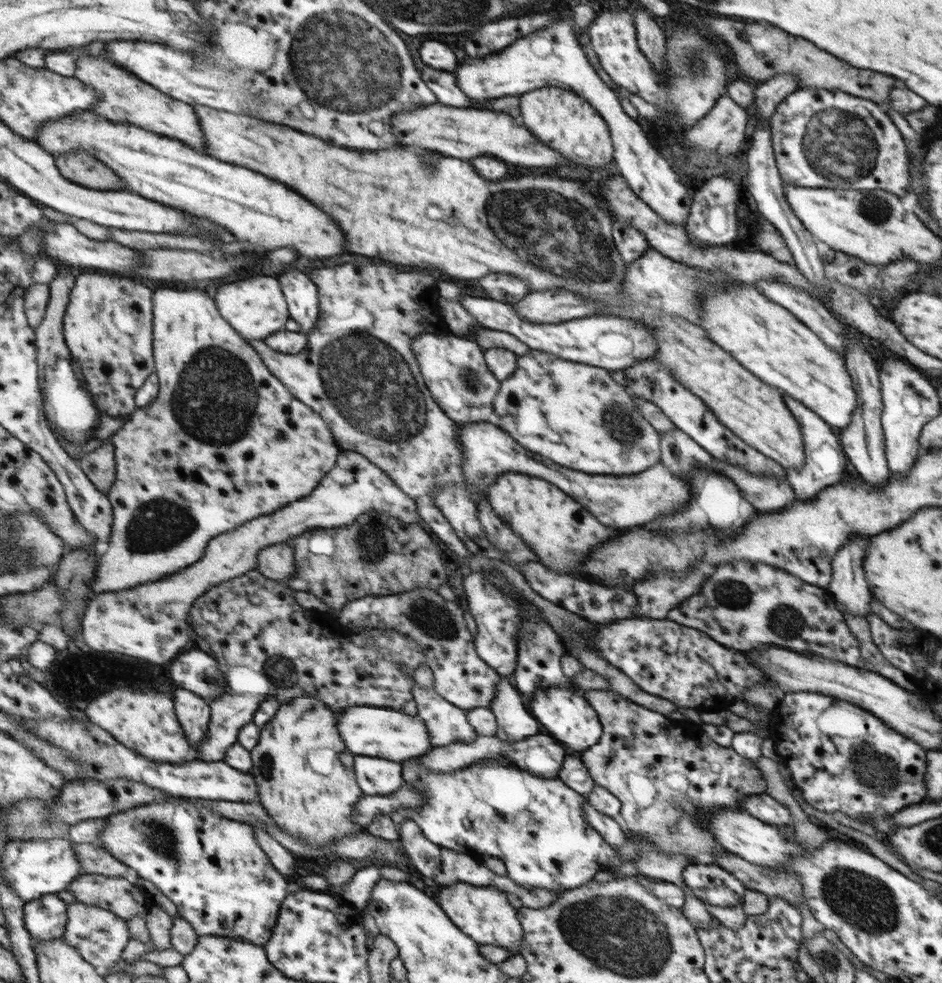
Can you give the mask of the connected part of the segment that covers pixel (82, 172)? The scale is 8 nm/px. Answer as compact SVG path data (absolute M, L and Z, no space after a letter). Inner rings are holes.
M76 150L69 152L67 156L59 156L56 164L69 180L87 188L101 188L102 191L127 190L123 178L119 178L108 164L97 159L97 155L86 150Z

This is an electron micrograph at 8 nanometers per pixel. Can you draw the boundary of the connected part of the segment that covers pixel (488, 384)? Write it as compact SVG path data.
M425 332L412 340L412 350L419 362L420 376L432 399L455 422L461 425L486 421L494 410L500 381L484 360L484 351L471 337Z

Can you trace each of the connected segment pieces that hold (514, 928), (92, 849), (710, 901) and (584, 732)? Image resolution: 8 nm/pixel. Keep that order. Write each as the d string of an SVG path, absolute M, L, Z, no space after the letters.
M464 882L453 885L442 885L439 888L441 908L451 918L458 929L462 929L468 937L480 945L497 945L514 952L518 944L523 940L523 929L520 926L519 914L511 906L506 893Z
M73 842L76 855L81 861L81 874L103 874L103 876L121 876L137 885L140 874L130 866L117 860L107 849L99 845Z
M706 861L689 864L681 879L689 892L705 906L735 907L743 902L747 890L732 873Z
M549 686L545 689L535 690L533 702L525 703L533 718L547 730L547 734L567 746L565 750L568 753L578 755L581 751L587 751L589 747L599 742L600 736L603 734L603 726L600 724L595 709L588 701L581 698L581 695L577 696L571 690L571 686Z

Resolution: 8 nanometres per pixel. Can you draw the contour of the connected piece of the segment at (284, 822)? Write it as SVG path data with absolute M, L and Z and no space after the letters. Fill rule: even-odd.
M313 695L297 697L279 707L275 718L262 727L259 744L251 750L254 766L250 773L259 785L258 802L264 805L281 829L321 849L333 846L337 839L343 839L349 833L365 830L353 821L356 804L364 792L354 774L355 756L345 747L341 732L337 730L337 722L337 714L325 701Z

